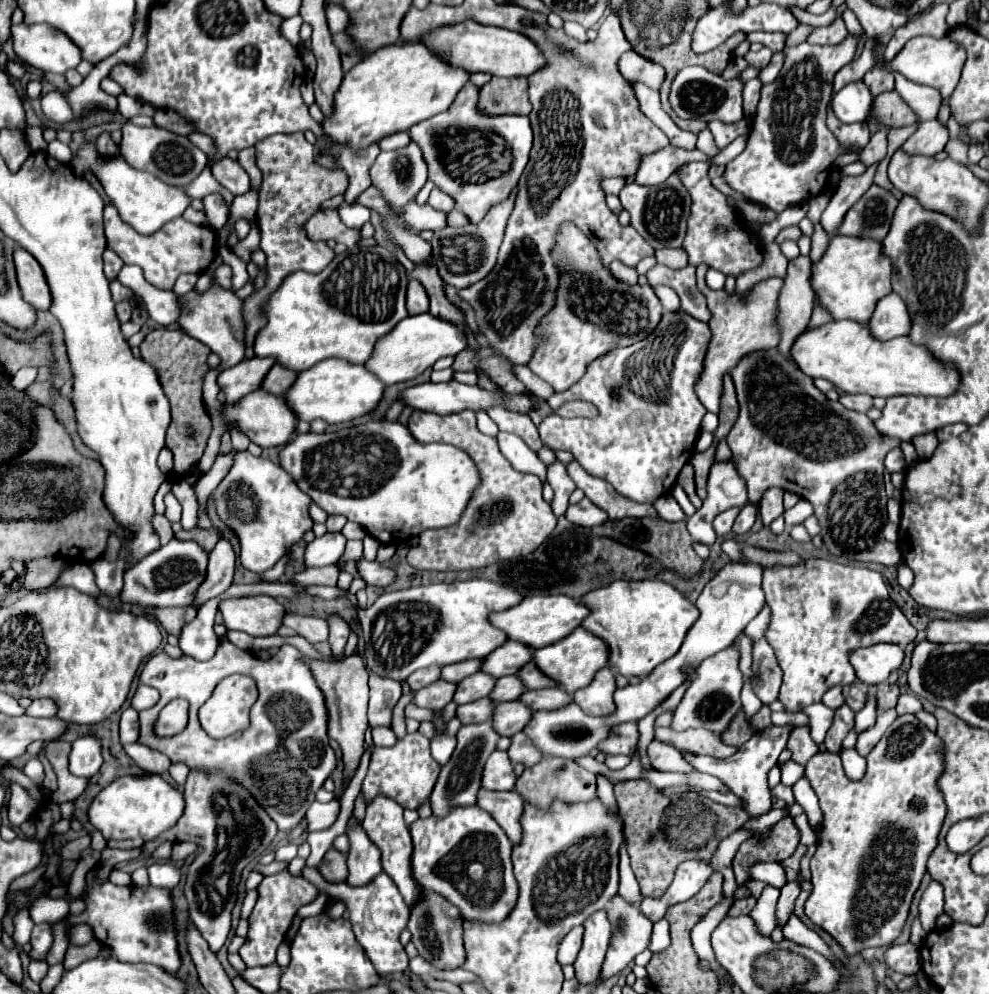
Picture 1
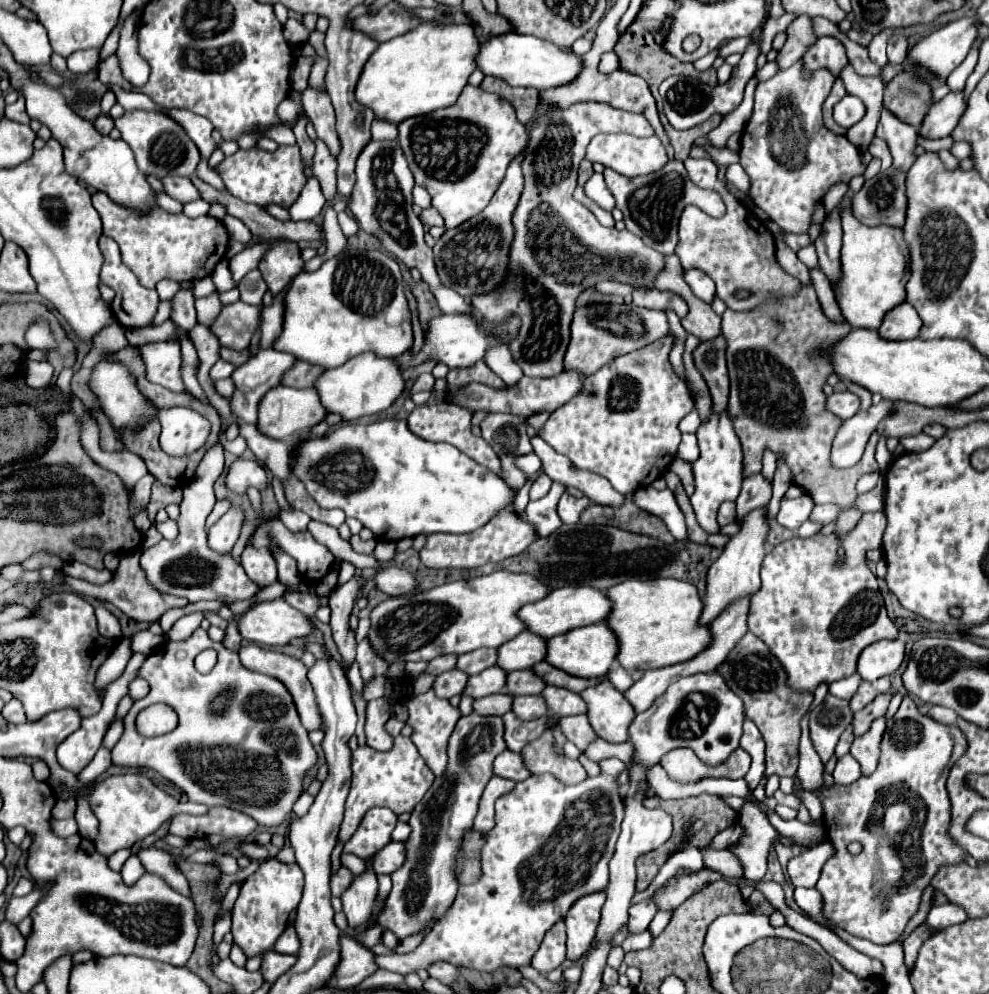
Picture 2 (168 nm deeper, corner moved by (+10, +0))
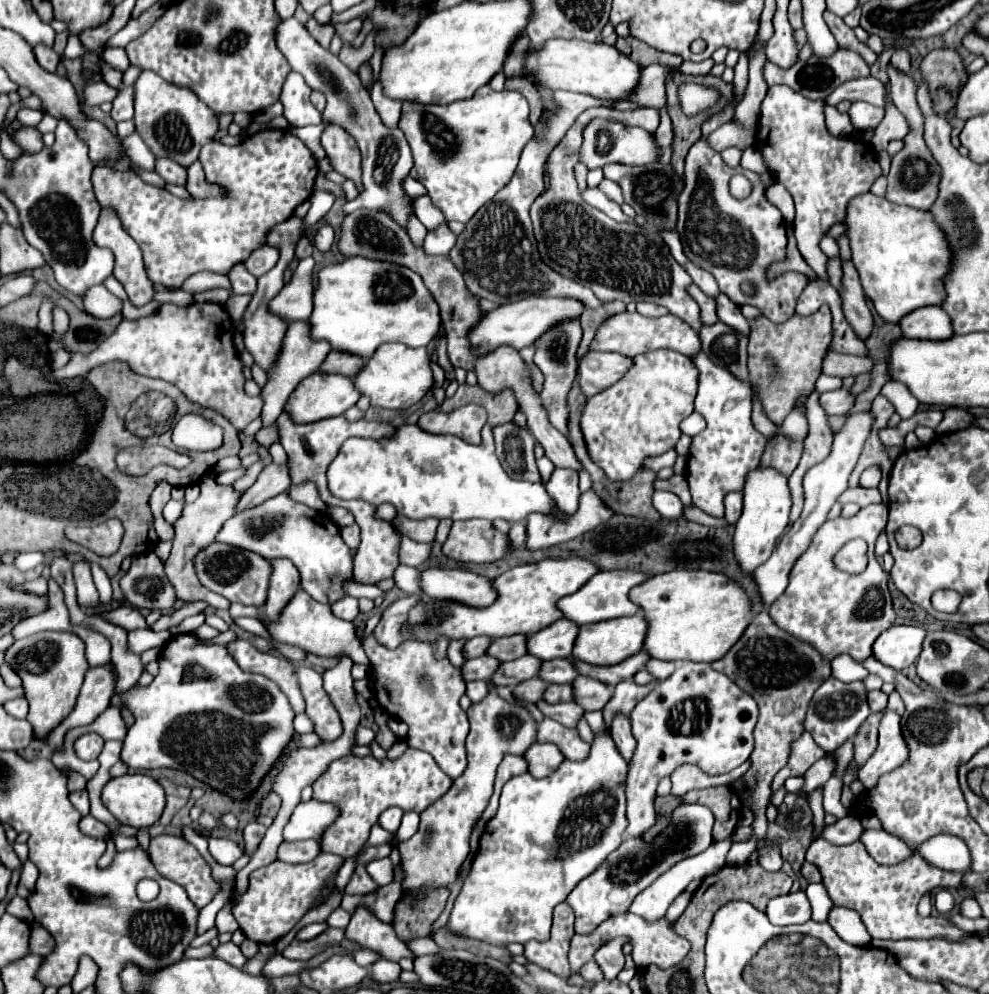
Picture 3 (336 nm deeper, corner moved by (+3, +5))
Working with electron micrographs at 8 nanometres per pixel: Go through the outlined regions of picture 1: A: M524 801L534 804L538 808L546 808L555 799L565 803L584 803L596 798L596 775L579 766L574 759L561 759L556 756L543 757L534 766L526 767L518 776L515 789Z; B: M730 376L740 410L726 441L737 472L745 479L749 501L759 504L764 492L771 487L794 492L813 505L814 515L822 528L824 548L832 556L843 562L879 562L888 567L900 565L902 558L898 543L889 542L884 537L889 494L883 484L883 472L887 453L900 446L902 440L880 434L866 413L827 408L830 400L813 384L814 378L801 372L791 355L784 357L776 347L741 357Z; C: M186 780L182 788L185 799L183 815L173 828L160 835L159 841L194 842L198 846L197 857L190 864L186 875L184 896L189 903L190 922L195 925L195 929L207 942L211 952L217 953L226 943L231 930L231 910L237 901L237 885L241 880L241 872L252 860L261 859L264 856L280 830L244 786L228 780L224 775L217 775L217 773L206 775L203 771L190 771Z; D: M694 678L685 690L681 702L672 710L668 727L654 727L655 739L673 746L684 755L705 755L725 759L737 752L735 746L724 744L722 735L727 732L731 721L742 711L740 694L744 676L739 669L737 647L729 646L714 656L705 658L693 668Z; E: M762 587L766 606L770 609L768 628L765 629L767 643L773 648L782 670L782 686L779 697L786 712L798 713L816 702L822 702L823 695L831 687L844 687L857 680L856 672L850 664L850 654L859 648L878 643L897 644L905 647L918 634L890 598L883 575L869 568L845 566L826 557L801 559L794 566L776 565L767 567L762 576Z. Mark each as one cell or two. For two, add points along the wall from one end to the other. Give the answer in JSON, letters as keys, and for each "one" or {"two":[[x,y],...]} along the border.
{"A":"one","B":"one","C":"one","D":{"two":[[667,727],[671,727],[676,731],[689,728],[708,729],[720,738]]},"E":"one"}

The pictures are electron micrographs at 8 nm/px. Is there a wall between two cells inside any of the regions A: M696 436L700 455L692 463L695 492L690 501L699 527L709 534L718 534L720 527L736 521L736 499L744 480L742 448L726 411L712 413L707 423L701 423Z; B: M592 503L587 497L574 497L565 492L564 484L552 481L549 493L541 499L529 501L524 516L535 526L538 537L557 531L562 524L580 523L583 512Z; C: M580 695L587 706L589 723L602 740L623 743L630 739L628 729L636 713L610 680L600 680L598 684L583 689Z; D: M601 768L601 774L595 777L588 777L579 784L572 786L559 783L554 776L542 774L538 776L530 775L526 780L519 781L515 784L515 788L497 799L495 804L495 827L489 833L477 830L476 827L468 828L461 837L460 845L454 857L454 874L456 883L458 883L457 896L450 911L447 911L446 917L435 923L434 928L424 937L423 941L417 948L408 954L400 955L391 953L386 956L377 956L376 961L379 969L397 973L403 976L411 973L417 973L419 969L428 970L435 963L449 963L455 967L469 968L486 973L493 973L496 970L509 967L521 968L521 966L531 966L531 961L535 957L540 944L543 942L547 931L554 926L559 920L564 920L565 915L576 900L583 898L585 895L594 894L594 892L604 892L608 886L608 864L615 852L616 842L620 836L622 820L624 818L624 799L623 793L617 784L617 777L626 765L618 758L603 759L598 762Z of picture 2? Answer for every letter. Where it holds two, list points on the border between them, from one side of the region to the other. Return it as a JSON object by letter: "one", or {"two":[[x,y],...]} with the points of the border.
{"A":{"two":[[735,501],[725,500],[718,506],[715,519],[719,527]]},"B":{"two":[[564,491],[556,505],[556,512],[562,523]]},"C":"one","D":{"two":[[488,833],[479,856],[480,877],[475,883],[458,887]]}}

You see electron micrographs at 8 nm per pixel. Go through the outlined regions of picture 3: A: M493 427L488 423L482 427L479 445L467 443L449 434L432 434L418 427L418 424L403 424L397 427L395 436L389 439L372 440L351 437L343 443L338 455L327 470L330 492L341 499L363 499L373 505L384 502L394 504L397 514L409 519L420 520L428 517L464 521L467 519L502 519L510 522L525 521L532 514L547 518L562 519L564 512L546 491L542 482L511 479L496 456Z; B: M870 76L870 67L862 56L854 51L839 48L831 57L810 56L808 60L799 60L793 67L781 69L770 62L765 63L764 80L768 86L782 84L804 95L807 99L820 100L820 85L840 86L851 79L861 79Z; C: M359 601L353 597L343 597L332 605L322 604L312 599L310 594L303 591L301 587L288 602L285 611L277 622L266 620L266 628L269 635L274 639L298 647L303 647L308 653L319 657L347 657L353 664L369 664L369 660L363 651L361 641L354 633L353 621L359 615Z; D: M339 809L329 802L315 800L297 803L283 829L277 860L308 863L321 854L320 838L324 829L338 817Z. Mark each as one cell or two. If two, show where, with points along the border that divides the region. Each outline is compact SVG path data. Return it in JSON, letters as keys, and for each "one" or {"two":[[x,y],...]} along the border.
{"A":"one","B":"one","C":{"two":[[330,606],[331,610],[338,617],[351,622]]},"D":{"two":[[283,840],[294,841],[313,838],[319,843]]}}

